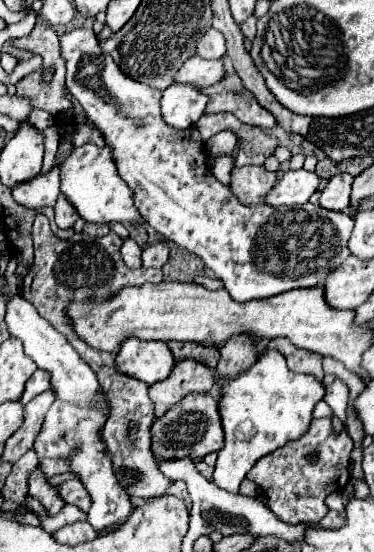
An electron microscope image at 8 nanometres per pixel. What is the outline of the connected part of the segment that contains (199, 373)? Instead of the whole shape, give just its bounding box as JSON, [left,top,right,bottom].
[150,360,214,418]

